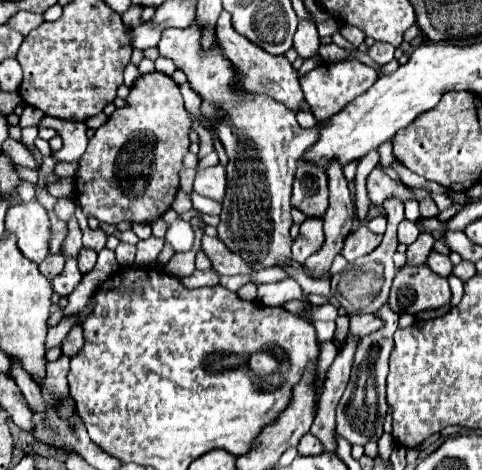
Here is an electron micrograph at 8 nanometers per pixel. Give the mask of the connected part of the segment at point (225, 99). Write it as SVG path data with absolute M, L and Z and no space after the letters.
M196 22L190 28L164 28L158 50L186 72L188 82L202 96L206 116L218 118L214 120L214 130L230 158L226 166L228 190L218 224L220 240L232 252L254 264L256 270L290 264L290 194L294 172L304 156L302 152L318 140L326 122L316 122L314 128L304 130L296 122L296 114L276 100L266 100L266 96L254 96L254 100L238 98L238 92L230 88L230 84L234 84L234 72L230 72L230 64L222 60L218 46L214 52L200 52Z

